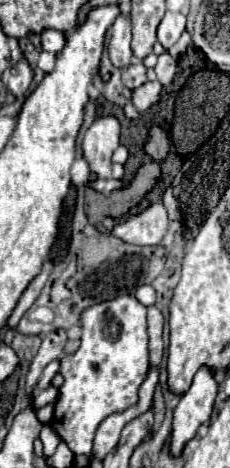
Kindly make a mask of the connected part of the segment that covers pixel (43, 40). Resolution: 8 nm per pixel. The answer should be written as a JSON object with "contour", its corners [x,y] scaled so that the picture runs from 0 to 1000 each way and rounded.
{"contour":[[[209,60],[209,64],[183,64],[183,73],[174,73],[174,94],[183,94],[183,107],[226,111],[226,115],[252,115],[252,111],[278,103],[287,85],[278,85],[278,73],[270,73],[270,68]]]}

